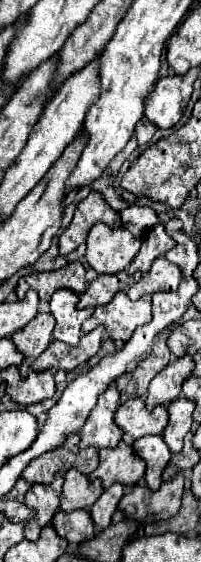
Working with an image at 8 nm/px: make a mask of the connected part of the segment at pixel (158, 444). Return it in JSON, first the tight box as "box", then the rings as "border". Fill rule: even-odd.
{"box":[133,436,171,490],"border":[[[143,436],[133,442],[133,450],[147,462],[147,472],[145,472],[147,486],[151,490],[157,490],[161,486],[161,474],[171,458],[169,446],[161,436]]]}

